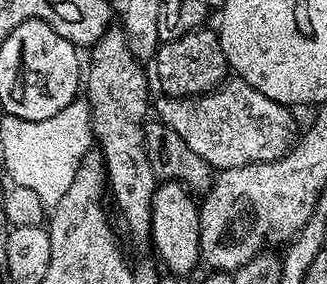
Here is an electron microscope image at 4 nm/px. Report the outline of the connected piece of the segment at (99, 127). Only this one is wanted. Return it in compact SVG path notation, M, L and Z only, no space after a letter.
M108 28L90 47L91 59L85 62L85 101L91 109L91 131L97 148L103 154L103 163L107 169L107 185L109 194L115 197L115 206L127 225L127 230L139 242L146 243L151 237L151 205L157 179L149 164L149 156L145 148L144 122L147 114L147 74L143 71L144 63L133 56L129 48L129 40L121 28Z

